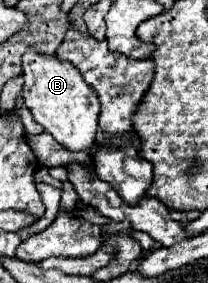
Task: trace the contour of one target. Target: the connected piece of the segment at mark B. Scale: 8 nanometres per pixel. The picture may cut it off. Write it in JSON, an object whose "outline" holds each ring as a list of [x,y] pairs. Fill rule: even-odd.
{"outline":[[[28,48],[28,52],[22,56],[22,68],[24,102],[34,120],[66,150],[90,152],[96,146],[100,102],[94,88],[84,82],[78,68],[70,62],[60,62],[56,56],[44,56],[34,48]]]}

